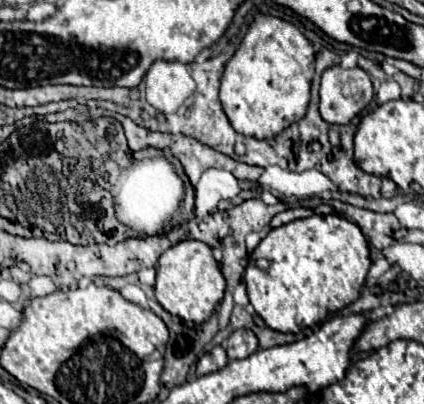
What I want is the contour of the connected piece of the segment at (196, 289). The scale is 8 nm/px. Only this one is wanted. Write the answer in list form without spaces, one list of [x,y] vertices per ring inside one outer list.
[[[183,240],[159,256],[155,296],[169,314],[201,324],[211,316],[217,302],[223,298],[223,292],[225,278],[219,270],[219,262],[213,258],[207,244],[197,240]]]

